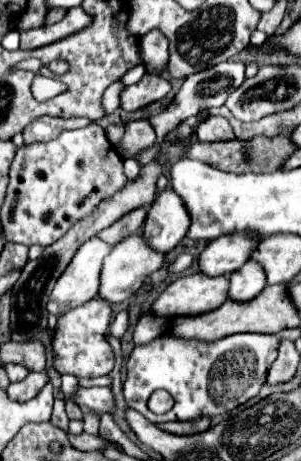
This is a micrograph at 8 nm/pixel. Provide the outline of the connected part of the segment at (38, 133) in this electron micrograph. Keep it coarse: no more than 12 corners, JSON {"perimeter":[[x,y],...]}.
{"perimeter":[[41,116],[23,130],[25,144],[55,140],[87,118]]}

